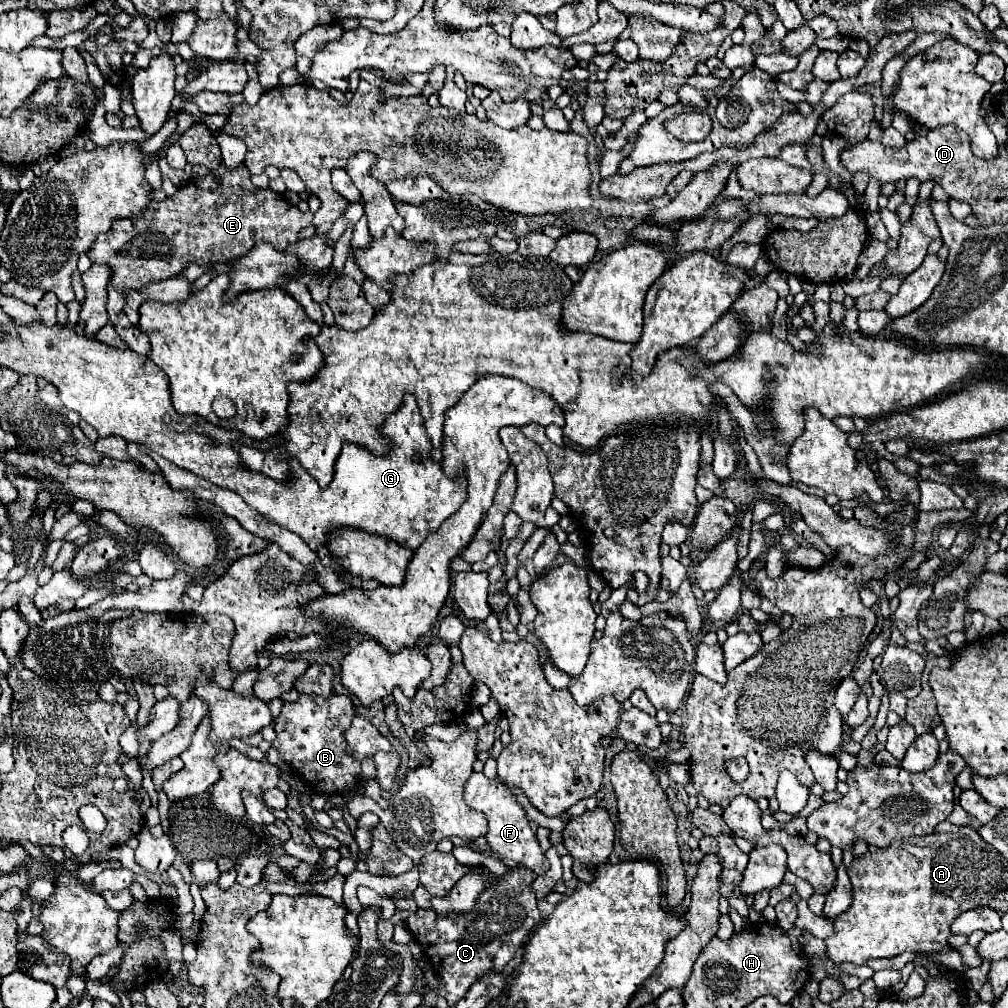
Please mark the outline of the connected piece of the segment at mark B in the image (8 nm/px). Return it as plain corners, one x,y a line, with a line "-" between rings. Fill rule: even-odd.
304,694
296,702
286,702
282,706
274,724
276,740
272,742
272,748
276,748
284,762
288,762
314,790
342,794
346,786
356,786
360,780
360,762
354,762
354,758
346,754
346,742
342,742
342,734
350,728
354,716
356,708
350,696
332,694
330,698
318,698

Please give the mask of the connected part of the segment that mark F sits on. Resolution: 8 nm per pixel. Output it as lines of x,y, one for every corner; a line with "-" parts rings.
472,772
472,776
468,778
468,782
464,786
464,800
470,808
476,808
476,810
484,812
484,816
488,820
486,840
488,840
488,844
494,852
514,860
516,864
520,864
528,870
532,870
536,876
542,876
546,872
544,852
538,846
538,840
532,832
532,826
526,818
524,808
516,802
516,796
498,778
490,780
482,772

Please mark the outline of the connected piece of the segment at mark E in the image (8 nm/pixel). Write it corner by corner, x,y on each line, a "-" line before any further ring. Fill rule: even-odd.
223,163
219,168
224,168
224,174
215,174
217,173
215,170
210,170
204,178
193,179
192,186
180,186
174,196
170,196
162,202
152,202
144,212
134,214
130,218
114,220
110,232
100,234
98,240
94,242
94,250
90,250
90,254
88,254
94,262
112,266
114,276
108,286
108,314
110,314
110,320
120,320
120,322
112,322
114,330
128,344
128,348
132,348
138,354
148,356
150,348
148,348
146,336
140,332
138,325
130,324
126,314
122,312
128,290
136,290
150,282
160,282
170,276
176,276
192,262
196,262
198,266
210,266
214,262
228,262
230,258
238,258
238,256
246,254
256,242
268,242
276,250
286,250
290,244
298,242
300,230
312,223
312,212
300,212
298,208
296,208
296,212
290,212
292,206
284,196
276,194
269,187
258,190
251,182
251,173
244,163
232,170
229,170

